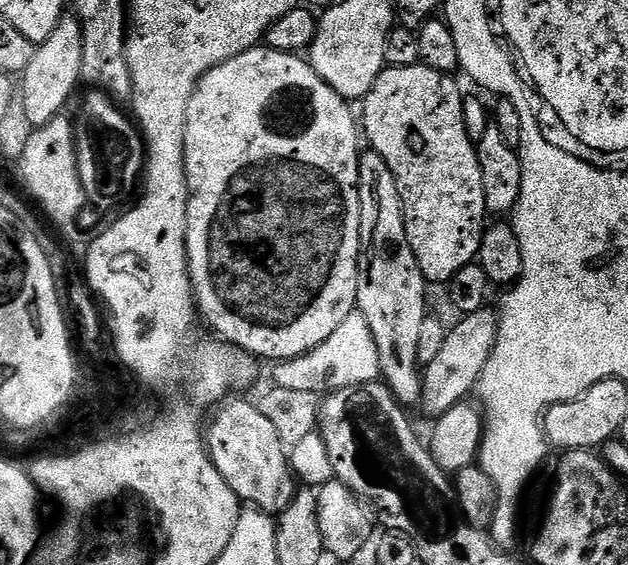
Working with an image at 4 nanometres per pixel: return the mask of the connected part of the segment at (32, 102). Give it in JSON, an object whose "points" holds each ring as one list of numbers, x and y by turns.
{"points":[[74,16,60,19,58,28,46,36,46,40,36,46,30,64,26,64,22,81,24,81,24,118,29,127,45,126,50,120,61,117,64,105,72,98,76,85,82,79,82,28]]}

